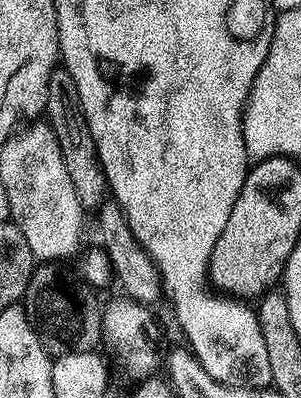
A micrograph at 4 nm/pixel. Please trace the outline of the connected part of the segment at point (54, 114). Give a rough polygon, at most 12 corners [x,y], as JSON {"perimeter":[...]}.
{"perimeter":[[55,68],[44,116],[86,210],[107,197],[105,172],[65,68]]}

